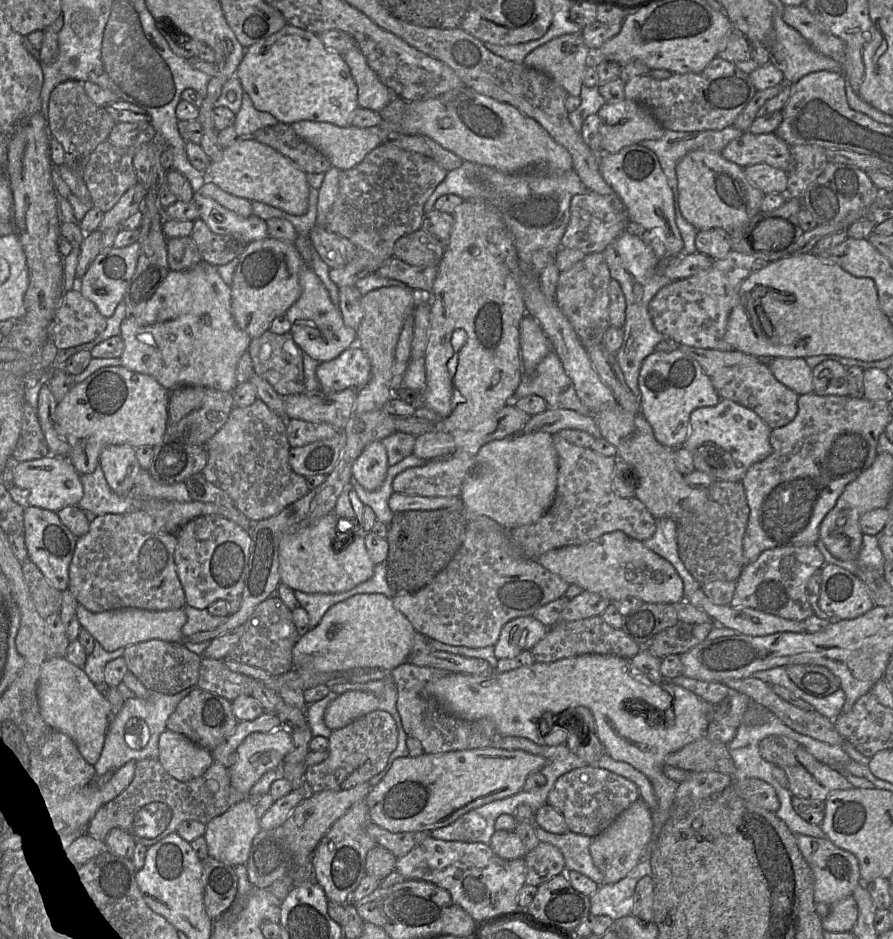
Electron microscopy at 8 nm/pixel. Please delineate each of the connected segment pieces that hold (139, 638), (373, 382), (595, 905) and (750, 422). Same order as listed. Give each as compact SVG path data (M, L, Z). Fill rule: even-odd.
M79 603L77 617L81 627L86 629L107 652L152 639L182 643L184 640L182 627L187 619L183 608L167 611L120 608L101 613L92 613Z
M405 285L382 287L362 296L363 317L356 330L356 345L363 350L371 364L371 376L368 383L358 389L353 414L381 410L392 397L392 366L398 336L405 319L413 315L418 302L418 293Z
M647 847L647 857L644 857L638 865L629 872L629 874L614 884L602 884L599 886L598 890L590 896L590 914L595 916L609 916L613 921L618 920L622 917L632 915L633 909L633 895L637 882L644 876L651 875L651 865L648 859L648 847Z
M721 398L715 406L695 409L690 415L690 433L684 447L691 452L695 469L705 472L716 481L741 482L748 469L772 453L770 433L772 429L751 409L730 399Z

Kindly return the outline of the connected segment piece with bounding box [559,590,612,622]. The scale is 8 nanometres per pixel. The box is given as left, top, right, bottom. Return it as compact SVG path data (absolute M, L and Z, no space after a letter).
M583 590L569 600L561 612L559 622L571 622L601 615L611 602L606 597Z

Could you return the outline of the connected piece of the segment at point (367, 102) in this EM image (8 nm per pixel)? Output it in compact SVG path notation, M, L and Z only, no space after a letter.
M357 46L342 55L357 85L357 101L360 108L380 112L392 100L399 98L381 82Z

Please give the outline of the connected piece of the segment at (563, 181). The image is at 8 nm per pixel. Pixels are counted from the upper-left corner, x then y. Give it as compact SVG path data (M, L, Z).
M472 162L449 171L424 205L424 212L434 209L437 199L454 194L463 200L478 201L496 212L511 233L520 262L530 266L538 278L540 271L554 260L569 223L571 199L588 191L579 175L568 171L559 175L539 174L532 171L508 174Z

